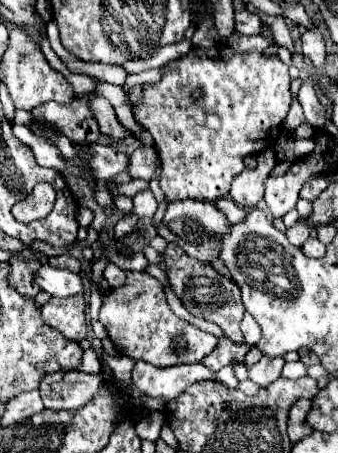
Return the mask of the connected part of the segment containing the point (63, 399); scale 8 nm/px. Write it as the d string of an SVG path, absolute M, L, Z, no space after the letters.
M77 369L67 373L57 371L53 375L45 375L39 391L47 409L81 409L85 403L93 401L103 383L105 379L99 373L89 375Z

